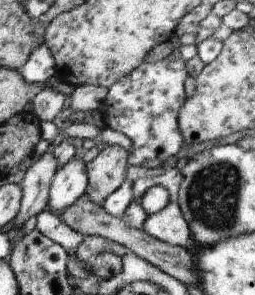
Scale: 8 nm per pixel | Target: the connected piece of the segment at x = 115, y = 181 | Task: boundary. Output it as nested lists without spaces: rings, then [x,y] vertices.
[[[115,145],[104,148],[92,162],[85,164],[89,181],[85,194],[91,202],[103,206],[106,198],[122,186],[127,180],[128,159],[126,150]]]

